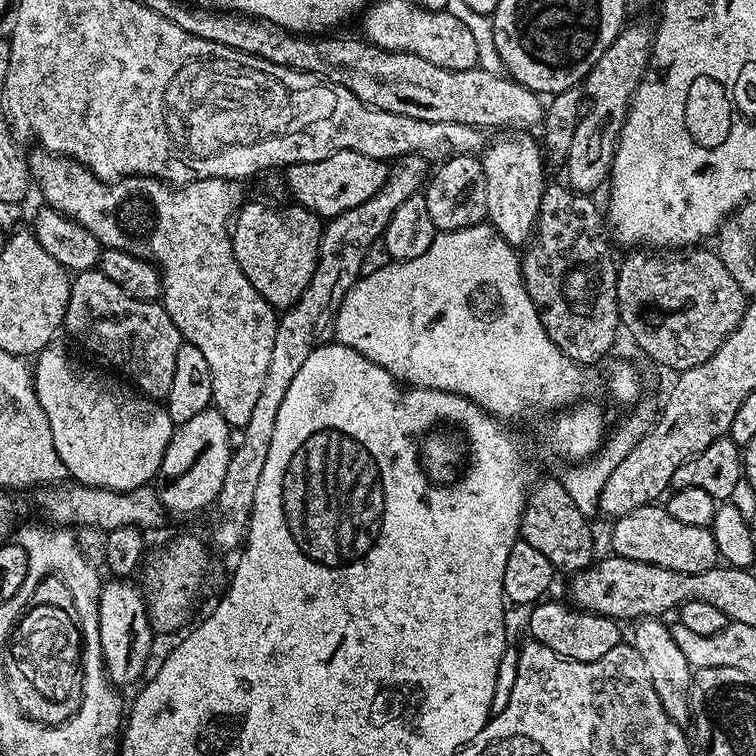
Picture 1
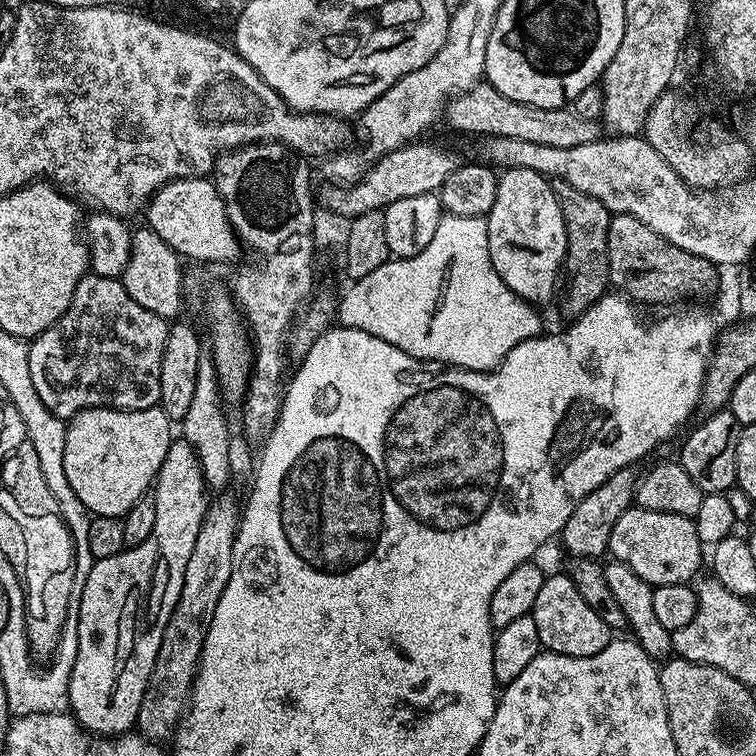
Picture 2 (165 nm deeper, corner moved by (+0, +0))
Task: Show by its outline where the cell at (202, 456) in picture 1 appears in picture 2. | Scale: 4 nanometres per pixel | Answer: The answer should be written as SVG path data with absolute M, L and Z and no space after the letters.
M173 439L166 454L166 462L162 462L154 481L156 517L154 530L150 530L150 538L146 538L146 542L141 544L125 547L117 556L92 561L92 569L83 587L78 618L75 621L78 658L74 660L68 687L68 708L71 715L89 733L111 738L127 733L135 725L136 715L142 706L142 694L146 694L146 686L150 682L150 670L154 670L154 658L158 658L158 646L162 646L166 622L170 622L170 614L182 590L186 562L190 562L194 542L198 542L200 524L208 512L210 497L207 494L209 495L196 451L187 440Z

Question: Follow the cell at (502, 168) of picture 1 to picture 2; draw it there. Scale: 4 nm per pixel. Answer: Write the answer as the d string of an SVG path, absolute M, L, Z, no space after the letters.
M505 168L499 173L500 181L498 182L498 194L494 197L494 206L487 214L488 222L488 241L490 242L490 262L494 262L494 270L498 270L498 274L502 278L502 282L506 282L506 286L510 286L510 290L514 290L514 294L518 294L528 304L533 306L541 306L548 299L555 297L558 292L558 281L561 279L564 266L564 255L566 254L566 222L562 218L562 206L560 200L556 196L556 191L552 189L552 180L549 177L538 174L534 170L526 170L525 168Z

